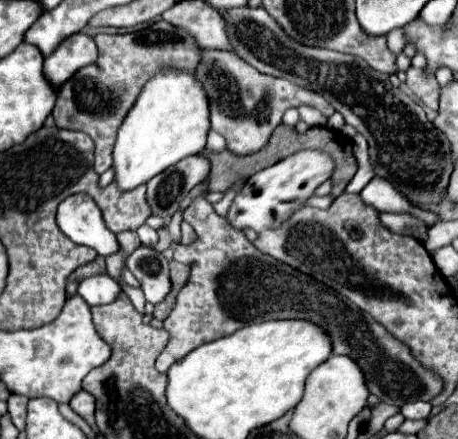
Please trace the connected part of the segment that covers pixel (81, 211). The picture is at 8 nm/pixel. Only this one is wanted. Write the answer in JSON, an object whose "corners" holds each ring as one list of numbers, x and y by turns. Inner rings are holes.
{"corners":[[70,195,58,207,60,229,78,245,86,245,108,257,118,251,116,235,106,227,100,207,90,195]]}

